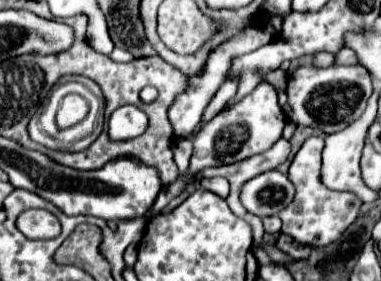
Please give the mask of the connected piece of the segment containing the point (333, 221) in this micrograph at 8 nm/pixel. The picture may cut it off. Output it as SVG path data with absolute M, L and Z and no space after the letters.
M310 137L304 141L304 145L300 147L300 151L296 153L288 177L290 181L296 185L296 197L290 203L290 207L286 207L278 217L282 219L282 233L294 237L300 243L308 243L308 245L330 245L334 243L342 231L346 231L346 227L350 223L354 223L354 219L360 213L362 201L354 195L354 193L340 193L340 191L328 191L322 181L320 181L320 163L322 163L322 147L324 147L324 139L320 137Z

